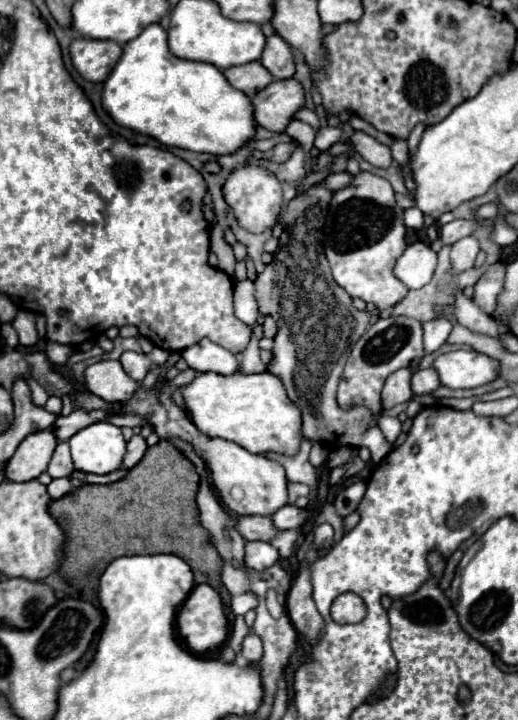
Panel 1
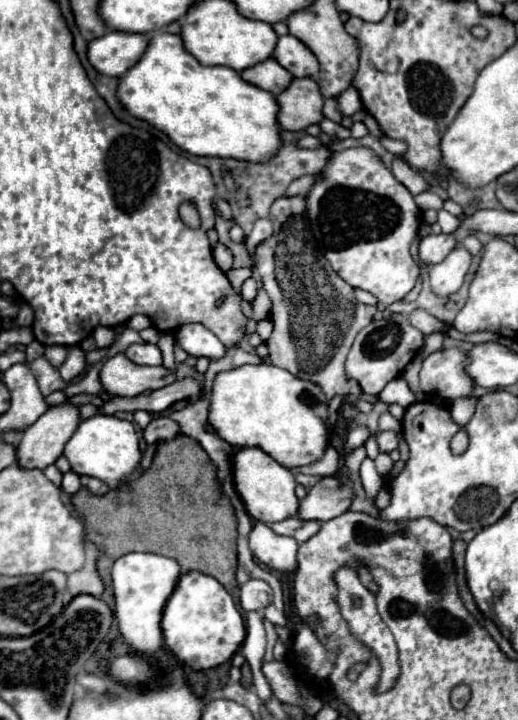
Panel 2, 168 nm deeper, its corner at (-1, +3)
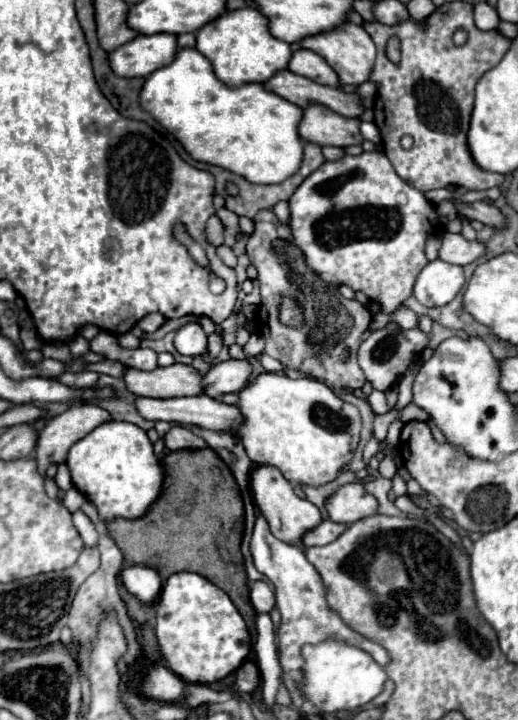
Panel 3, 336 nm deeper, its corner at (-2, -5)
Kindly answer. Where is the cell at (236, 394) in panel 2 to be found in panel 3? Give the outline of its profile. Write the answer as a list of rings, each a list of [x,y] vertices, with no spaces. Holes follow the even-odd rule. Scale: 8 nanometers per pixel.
[[[260,373],[254,381],[238,391],[236,407],[242,413],[242,423],[236,433],[248,457],[256,465],[272,465],[282,471],[282,475],[294,485],[324,485],[332,481],[352,459],[352,437],[354,445],[360,435],[362,419],[354,405],[342,401],[330,387],[316,379],[290,379],[284,373]]]

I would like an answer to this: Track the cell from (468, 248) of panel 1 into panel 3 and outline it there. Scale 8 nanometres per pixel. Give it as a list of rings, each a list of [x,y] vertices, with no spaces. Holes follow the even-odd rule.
[[[446,261],[428,263],[414,285],[414,297],[426,307],[442,307],[450,303],[464,287],[464,269]]]

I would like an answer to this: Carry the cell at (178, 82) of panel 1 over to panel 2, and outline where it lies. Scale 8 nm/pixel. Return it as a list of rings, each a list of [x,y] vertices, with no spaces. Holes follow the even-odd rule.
[[[153,33],[145,55],[131,67],[119,81],[117,91],[119,101],[127,107],[127,111],[163,133],[191,155],[201,157],[231,157],[251,163],[267,163],[281,149],[281,127],[277,121],[279,105],[275,95],[259,89],[257,85],[247,83],[239,71],[229,67],[205,67],[201,65],[183,45],[179,35],[171,33]]]

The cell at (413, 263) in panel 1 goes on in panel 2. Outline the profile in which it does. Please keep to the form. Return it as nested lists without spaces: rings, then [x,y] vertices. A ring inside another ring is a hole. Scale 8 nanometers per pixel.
[[[453,233],[427,235],[419,243],[419,259],[423,265],[431,265],[431,263],[443,261],[455,247],[457,247],[457,241]]]

